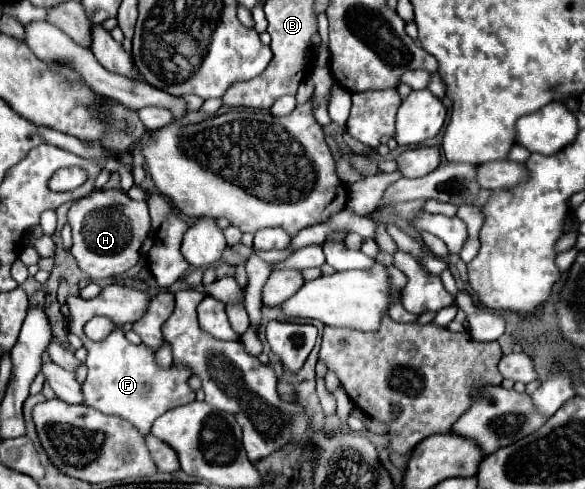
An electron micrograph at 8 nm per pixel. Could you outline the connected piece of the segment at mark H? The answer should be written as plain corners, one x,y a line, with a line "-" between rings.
95,189
73,201
67,219
73,227
71,253
91,279
107,279
129,271
137,263
141,243
151,229
147,203
133,201
119,189

